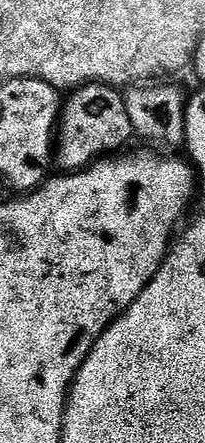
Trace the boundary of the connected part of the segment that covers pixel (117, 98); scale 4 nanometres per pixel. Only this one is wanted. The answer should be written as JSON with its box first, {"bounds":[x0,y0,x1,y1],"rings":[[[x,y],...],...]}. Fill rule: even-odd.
{"bounds":[55,83,135,173],"rings":[[[87,83],[84,87],[78,87],[73,95],[64,100],[59,120],[59,130],[55,136],[55,163],[62,172],[72,173],[83,171],[92,166],[99,159],[112,157],[124,152],[129,142],[134,142],[135,132],[131,125],[131,117],[127,117],[127,105],[125,96],[116,87],[109,87],[105,83]]]}

